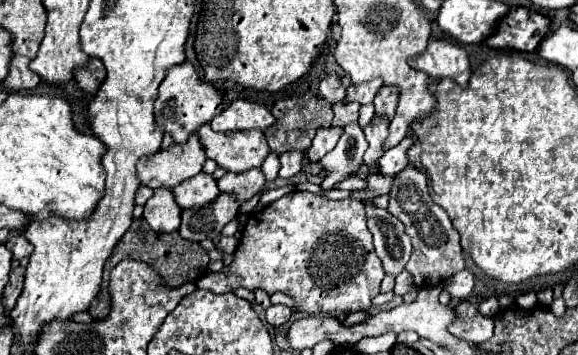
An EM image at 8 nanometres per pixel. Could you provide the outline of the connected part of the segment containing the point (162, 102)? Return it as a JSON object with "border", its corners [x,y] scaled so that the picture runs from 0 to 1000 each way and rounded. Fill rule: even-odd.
{"border":[[[320,169],[317,180],[296,186],[282,237],[275,242],[275,276],[268,282],[268,349],[279,355],[289,377],[296,377],[303,400],[317,406],[327,377],[334,377],[348,349],[365,344],[386,310],[382,287],[386,282],[379,254],[369,237],[348,225],[337,186]]]}

